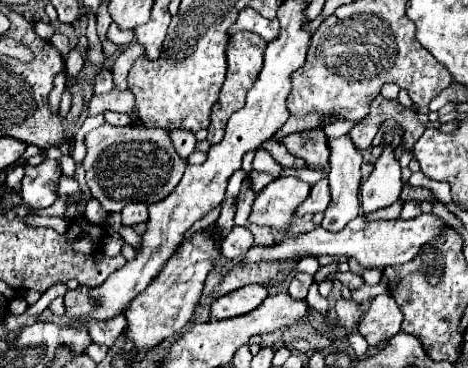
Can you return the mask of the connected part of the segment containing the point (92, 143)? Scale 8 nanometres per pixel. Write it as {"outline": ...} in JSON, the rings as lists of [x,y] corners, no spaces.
{"outline":[[[101,124],[85,136],[87,156],[83,168],[87,172],[87,186],[91,196],[99,200],[105,212],[121,212],[129,202],[153,204],[163,200],[179,184],[187,160],[175,152],[169,136],[161,128],[117,128],[111,124]]]}

